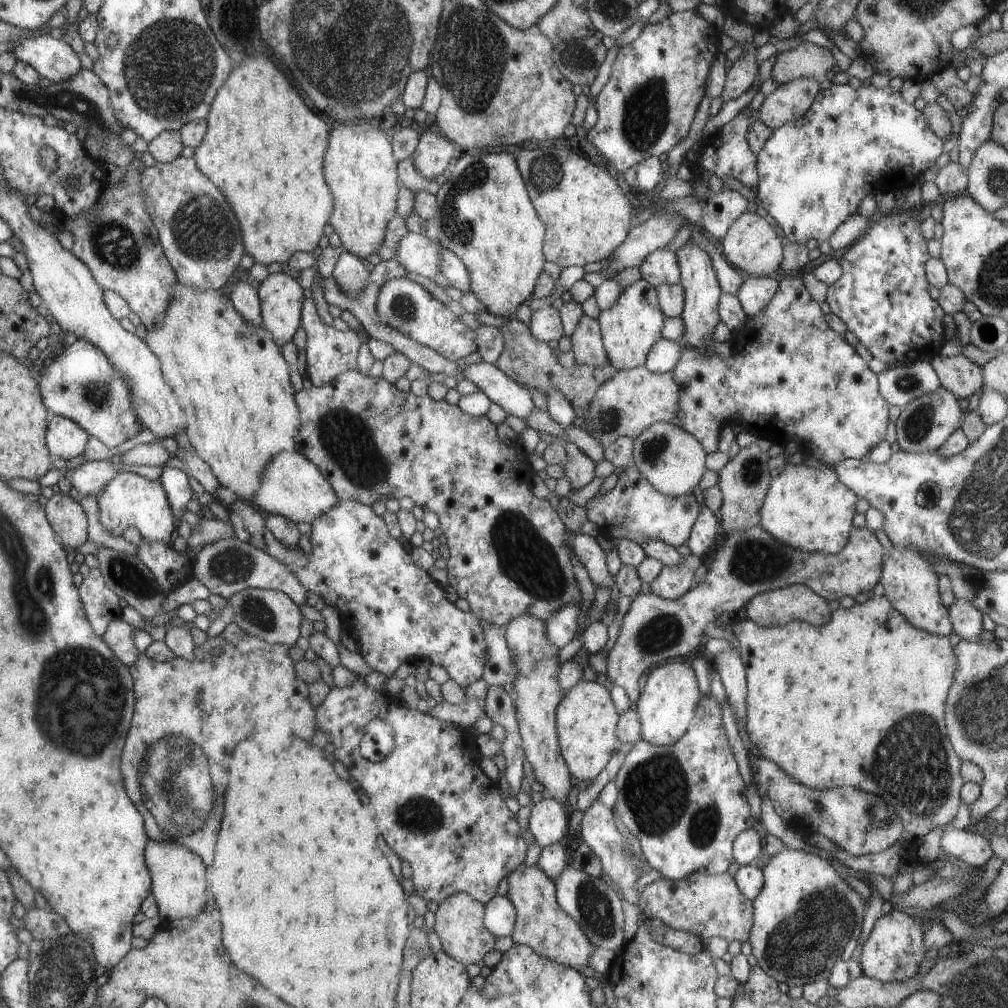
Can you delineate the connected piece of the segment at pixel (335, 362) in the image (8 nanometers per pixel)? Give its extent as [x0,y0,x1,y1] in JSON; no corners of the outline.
[302,298,359,386]

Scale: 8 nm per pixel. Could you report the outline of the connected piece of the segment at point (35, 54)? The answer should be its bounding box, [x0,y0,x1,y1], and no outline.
[12,35,82,83]

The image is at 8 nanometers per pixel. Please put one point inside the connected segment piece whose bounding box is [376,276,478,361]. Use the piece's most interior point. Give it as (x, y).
(403, 305)

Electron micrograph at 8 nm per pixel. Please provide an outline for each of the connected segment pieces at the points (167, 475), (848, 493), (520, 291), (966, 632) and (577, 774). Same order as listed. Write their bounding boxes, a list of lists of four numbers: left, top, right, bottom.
[[160,465,193,521],[760,463,857,554],[429,152,544,317],[950,598,982,641],[556,679,617,779]]

